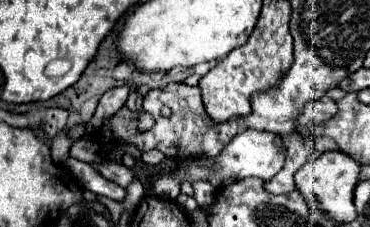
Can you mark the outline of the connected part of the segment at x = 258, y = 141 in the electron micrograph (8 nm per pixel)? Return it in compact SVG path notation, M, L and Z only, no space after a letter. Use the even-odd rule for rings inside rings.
M245 129L233 137L233 141L217 155L211 159L213 169L201 169L201 167L175 167L169 173L157 175L153 185L155 185L155 195L165 197L165 199L175 199L179 195L179 183L181 181L209 181L213 187L225 187L227 183L233 183L237 179L245 177L259 177L263 181L269 181L273 175L279 173L279 169L285 163L285 145L283 139L275 133L269 131L257 131L257 129Z

